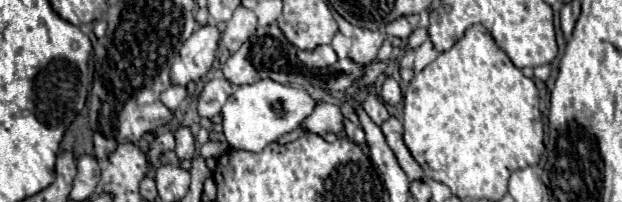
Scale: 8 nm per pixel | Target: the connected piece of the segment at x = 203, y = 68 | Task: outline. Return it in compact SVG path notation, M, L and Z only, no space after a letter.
M208 24L196 30L180 48L180 54L170 68L170 82L176 86L186 86L188 82L198 82L206 76L214 62L218 40L220 32L216 26Z

